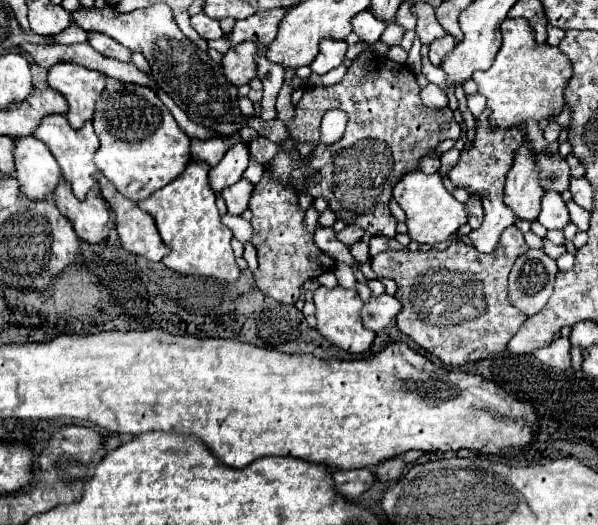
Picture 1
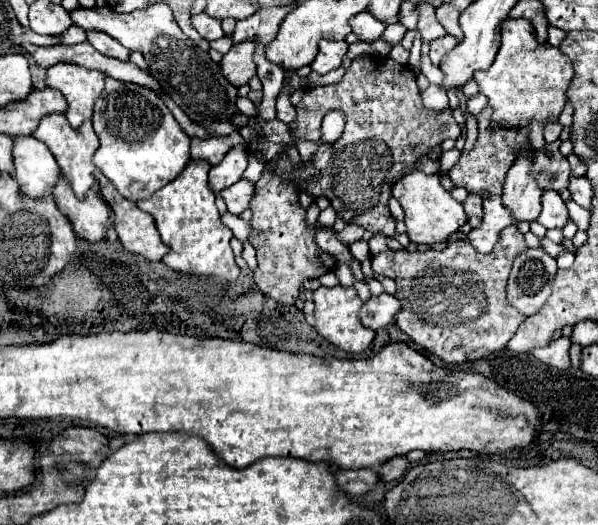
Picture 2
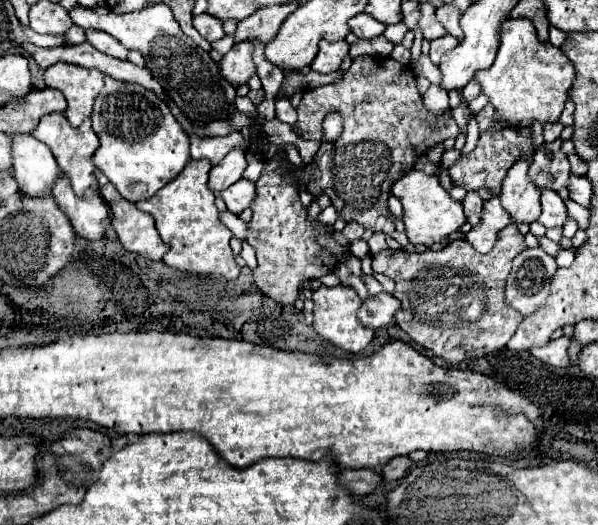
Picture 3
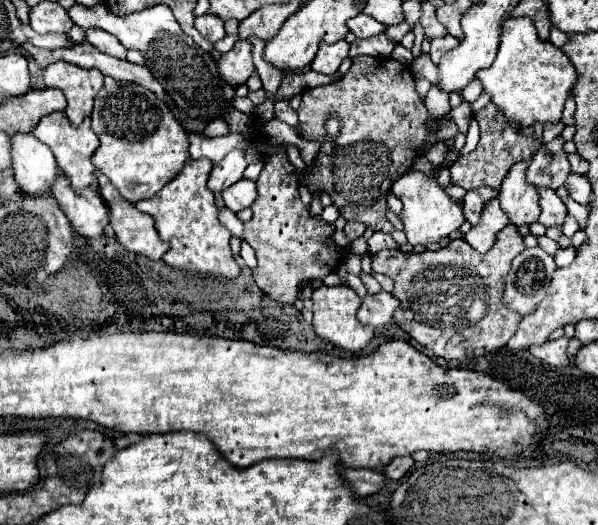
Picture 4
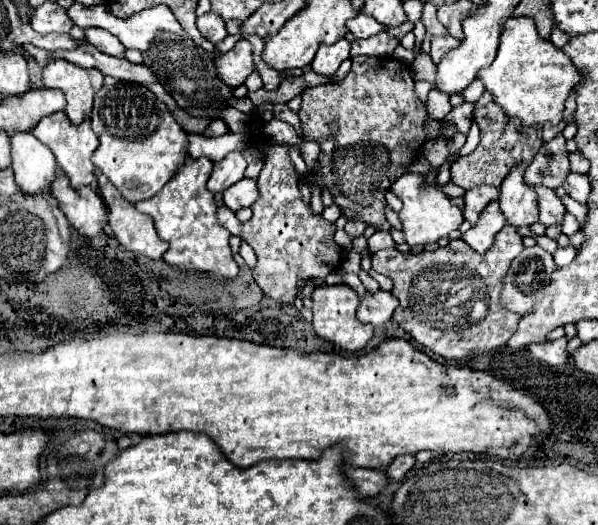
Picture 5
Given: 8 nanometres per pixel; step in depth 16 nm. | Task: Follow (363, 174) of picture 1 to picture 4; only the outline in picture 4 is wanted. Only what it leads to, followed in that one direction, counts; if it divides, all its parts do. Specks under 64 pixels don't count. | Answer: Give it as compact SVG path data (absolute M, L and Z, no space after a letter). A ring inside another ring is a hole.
M374 56L352 58L352 68L340 82L306 88L302 92L302 104L298 110L298 118L300 118L302 138L320 142L320 154L318 154L316 166L308 168L306 174L298 174L300 182L306 184L310 190L330 192L334 206L338 206L340 216L344 216L346 220L360 220L368 228L382 230L382 232L392 232L392 224L386 220L386 208L388 208L386 194L388 194L390 186L404 172L410 170L410 166L414 164L414 158L424 152L426 144L432 144L438 140L450 140L458 134L456 124L446 118L440 118L438 132L430 134L428 122L434 118L428 114L424 102L416 94L414 76L412 76L410 68L406 64L400 64L398 60L374 58ZM332 116L340 118L340 134L330 140L326 136L324 124Z

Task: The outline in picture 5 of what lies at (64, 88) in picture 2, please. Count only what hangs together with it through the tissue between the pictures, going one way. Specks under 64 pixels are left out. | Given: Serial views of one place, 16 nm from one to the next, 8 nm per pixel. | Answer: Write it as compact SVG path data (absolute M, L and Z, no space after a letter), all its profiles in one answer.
M52 60L44 66L42 82L46 88L58 88L66 96L66 116L80 124L92 110L92 98L102 88L104 76L96 68L80 68L66 60Z

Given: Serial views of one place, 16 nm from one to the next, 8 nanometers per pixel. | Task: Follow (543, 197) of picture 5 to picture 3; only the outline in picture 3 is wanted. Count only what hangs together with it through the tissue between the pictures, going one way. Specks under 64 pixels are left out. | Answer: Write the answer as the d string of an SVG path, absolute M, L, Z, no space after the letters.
M540 188L540 206L542 206L542 214L538 218L540 224L544 224L546 228L564 226L568 210L566 210L562 198L556 192Z

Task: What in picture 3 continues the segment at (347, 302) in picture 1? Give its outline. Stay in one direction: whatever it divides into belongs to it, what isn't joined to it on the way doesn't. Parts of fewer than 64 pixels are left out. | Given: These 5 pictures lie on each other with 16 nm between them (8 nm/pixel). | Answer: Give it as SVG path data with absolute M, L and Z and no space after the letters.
M320 286L312 294L314 300L314 330L334 346L346 350L346 352L362 352L370 340L374 338L374 330L368 326L362 326L356 312L362 306L362 300L350 286Z

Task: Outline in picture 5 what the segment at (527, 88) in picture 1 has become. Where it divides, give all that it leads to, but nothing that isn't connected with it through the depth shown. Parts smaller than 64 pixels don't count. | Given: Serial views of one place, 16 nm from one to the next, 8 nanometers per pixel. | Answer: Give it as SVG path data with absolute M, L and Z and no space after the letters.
M508 18L500 37L496 60L478 72L486 90L494 94L494 102L500 104L508 118L522 120L524 126L550 122L556 126L562 120L564 102L580 82L574 62L556 48L550 40L540 38L532 18Z

